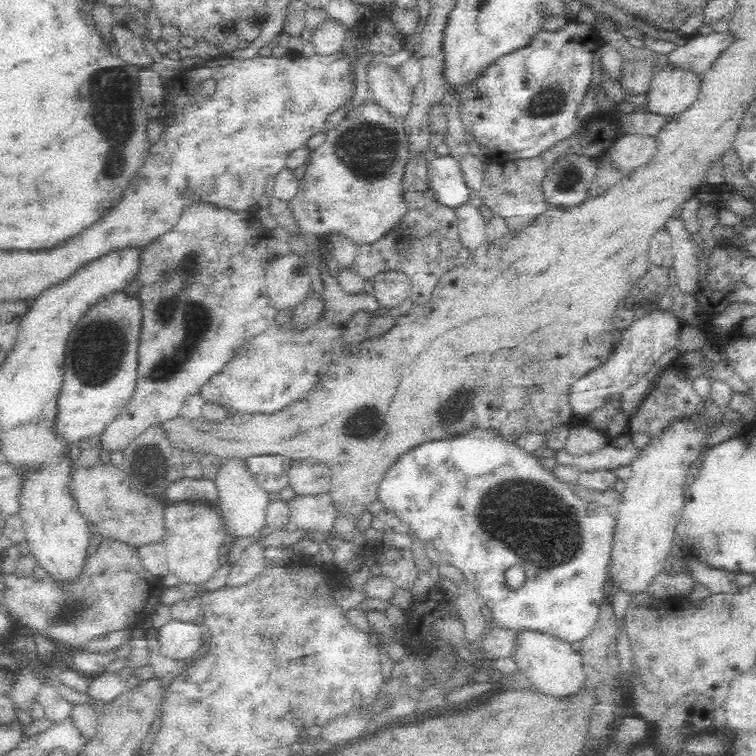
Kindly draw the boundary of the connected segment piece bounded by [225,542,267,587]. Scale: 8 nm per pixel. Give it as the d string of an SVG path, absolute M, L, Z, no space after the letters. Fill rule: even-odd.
M255 542L247 546L236 560L235 565L230 567L225 584L231 587L250 582L256 575L266 569L266 559L263 556L265 546Z

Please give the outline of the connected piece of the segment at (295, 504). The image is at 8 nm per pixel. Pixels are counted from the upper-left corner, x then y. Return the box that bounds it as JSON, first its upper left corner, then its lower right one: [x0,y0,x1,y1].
[286,492,338,531]

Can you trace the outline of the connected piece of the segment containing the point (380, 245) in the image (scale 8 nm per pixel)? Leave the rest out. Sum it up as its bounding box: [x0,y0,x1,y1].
[348,150,469,305]

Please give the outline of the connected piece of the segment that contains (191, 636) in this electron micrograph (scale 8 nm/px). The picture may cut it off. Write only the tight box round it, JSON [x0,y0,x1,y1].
[159,619,201,660]

